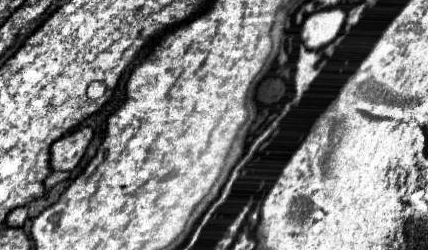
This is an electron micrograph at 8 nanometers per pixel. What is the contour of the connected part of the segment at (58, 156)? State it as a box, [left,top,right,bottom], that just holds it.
[49,128,93,172]

